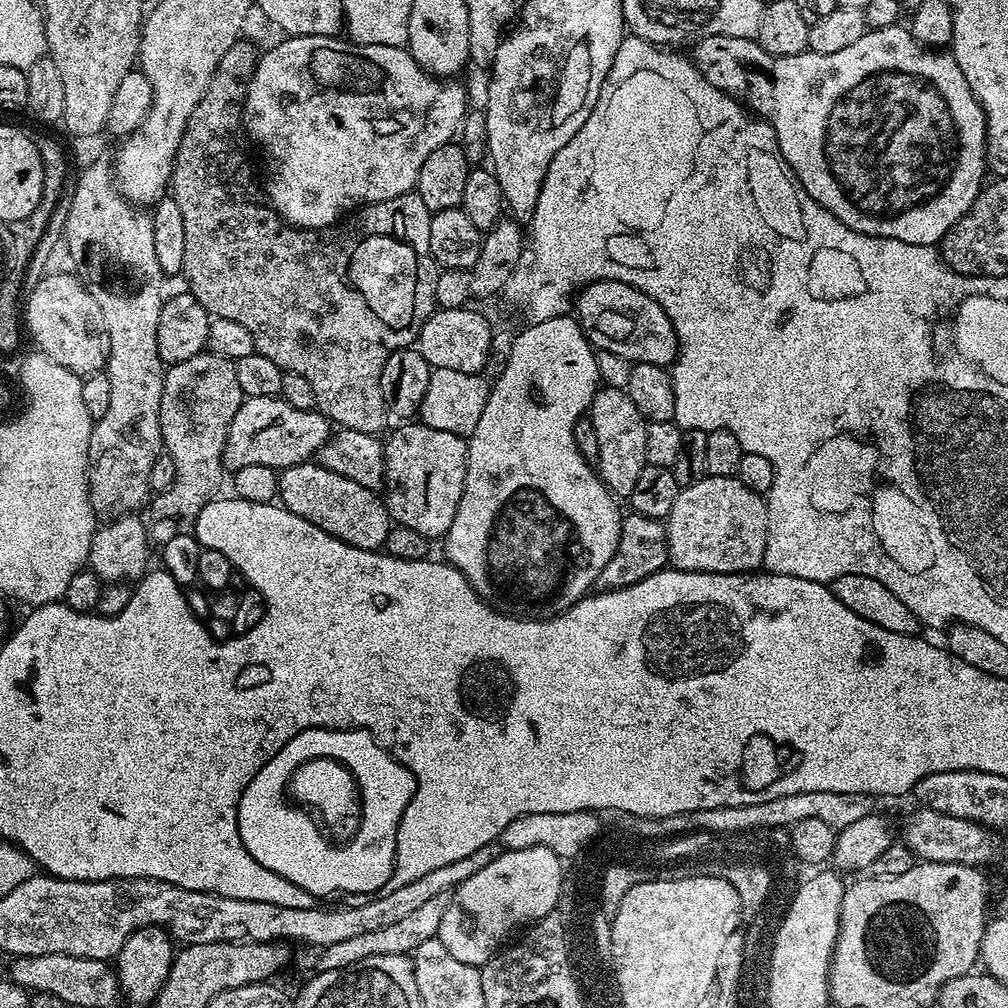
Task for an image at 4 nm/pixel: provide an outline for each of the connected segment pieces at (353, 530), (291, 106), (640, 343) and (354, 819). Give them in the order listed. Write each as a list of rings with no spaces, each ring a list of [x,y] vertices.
[[[315,462],[283,469],[279,478],[278,500],[286,510],[298,514],[298,518],[306,518],[306,522],[318,526],[318,530],[326,530],[326,534],[350,546],[367,552],[383,549],[390,517],[383,499],[373,489],[358,486],[358,482],[350,482],[350,478],[342,478],[342,474],[334,474],[334,470],[326,470]]]
[[[288,36],[282,39],[281,44],[276,44],[268,53],[261,55],[256,61],[256,69],[248,83],[248,89],[244,95],[244,103],[242,105],[242,128],[245,133],[248,132],[257,140],[258,143],[264,147],[264,152],[268,155],[268,196],[266,192],[267,203],[276,211],[277,216],[286,224],[291,224],[293,228],[314,228],[317,230],[327,229],[327,224],[332,224],[339,218],[343,212],[348,212],[352,207],[363,206],[367,204],[380,203],[383,200],[393,200],[402,194],[413,191],[416,186],[416,179],[418,178],[418,170],[422,170],[422,162],[426,162],[426,158],[430,154],[434,154],[434,150],[438,150],[438,146],[449,143],[457,135],[458,129],[466,115],[466,109],[469,107],[468,96],[464,93],[464,88],[460,84],[455,84],[457,81],[452,78],[440,79],[432,75],[430,72],[425,72],[420,63],[416,61],[407,47],[399,48],[398,46],[382,46],[381,44],[357,44],[355,42],[348,42],[345,46],[342,39],[336,36]]]
[[[602,279],[583,285],[574,300],[574,316],[593,349],[618,354],[630,362],[668,366],[680,351],[666,310],[642,290],[617,280]]]
[[[320,754],[296,764],[284,780],[284,786],[292,784],[292,792],[296,792],[298,798],[312,802],[320,808],[320,812],[314,812],[318,818],[318,828],[334,828],[338,834],[348,834],[362,832],[366,818],[366,796],[364,792],[360,792],[360,786],[354,776],[356,772],[348,762],[336,756]]]

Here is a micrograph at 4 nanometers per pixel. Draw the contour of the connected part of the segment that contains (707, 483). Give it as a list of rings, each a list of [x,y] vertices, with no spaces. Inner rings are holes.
[[[703,476],[698,482],[681,488],[666,517],[668,559],[681,572],[755,572],[764,564],[768,541],[768,505],[759,492],[750,490],[736,476]]]

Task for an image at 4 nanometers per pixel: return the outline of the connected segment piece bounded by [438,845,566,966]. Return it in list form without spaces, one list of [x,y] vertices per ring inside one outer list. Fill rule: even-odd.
[[[542,845],[501,851],[494,862],[482,866],[478,874],[470,874],[458,889],[460,908],[472,919],[476,932],[444,930],[439,940],[450,954],[454,954],[454,958],[458,958],[458,962],[482,966],[496,955],[515,928],[523,929],[543,916],[555,913],[560,891],[565,886],[566,868],[563,866],[560,856]]]

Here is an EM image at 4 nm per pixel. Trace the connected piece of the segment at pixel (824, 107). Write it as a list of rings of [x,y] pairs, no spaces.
[[[894,23],[888,28],[873,28],[865,32],[858,42],[838,50],[838,54],[818,54],[817,52],[800,52],[796,56],[775,56],[767,52],[755,39],[730,38],[729,36],[711,36],[695,41],[690,48],[690,59],[697,70],[718,90],[722,90],[733,100],[740,101],[759,119],[771,124],[776,131],[776,148],[780,157],[788,165],[791,175],[801,188],[814,198],[826,210],[830,210],[850,230],[867,236],[894,238],[898,242],[911,244],[939,245],[944,235],[951,230],[970,210],[981,188],[986,183],[986,157],[984,146],[988,142],[988,121],[984,118],[982,106],[973,98],[970,86],[958,70],[958,62],[947,51],[929,50],[913,38],[907,27],[900,28]]]

